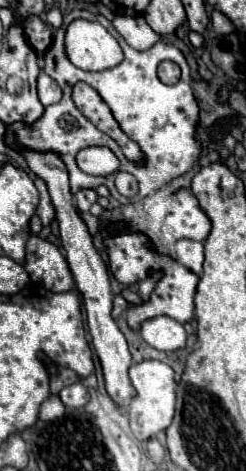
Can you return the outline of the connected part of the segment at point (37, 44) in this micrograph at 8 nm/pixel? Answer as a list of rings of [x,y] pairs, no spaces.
[[[31,16],[25,22],[25,34],[27,34],[29,44],[35,48],[39,56],[45,54],[45,50],[48,50],[49,44],[52,44],[53,41],[53,28],[43,24],[39,16]]]

